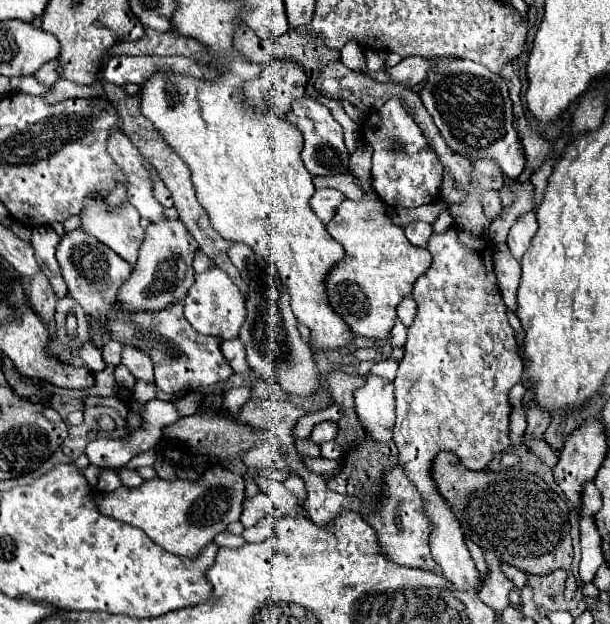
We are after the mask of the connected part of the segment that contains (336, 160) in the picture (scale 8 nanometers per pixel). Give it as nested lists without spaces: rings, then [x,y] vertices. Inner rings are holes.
[[[305,96],[297,102],[293,102],[293,110],[291,110],[293,118],[291,120],[305,138],[305,148],[303,148],[303,162],[305,168],[313,174],[313,176],[335,176],[335,174],[345,174],[347,172],[347,162],[349,162],[349,152],[345,148],[343,142],[343,128],[339,126],[339,122],[333,120],[329,108],[325,108],[321,102]]]

